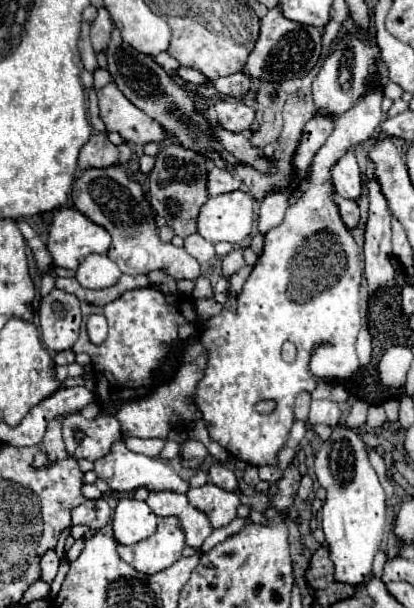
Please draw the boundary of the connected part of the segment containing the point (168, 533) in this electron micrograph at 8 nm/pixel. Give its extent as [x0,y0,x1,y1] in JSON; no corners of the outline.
[118,518,184,574]

